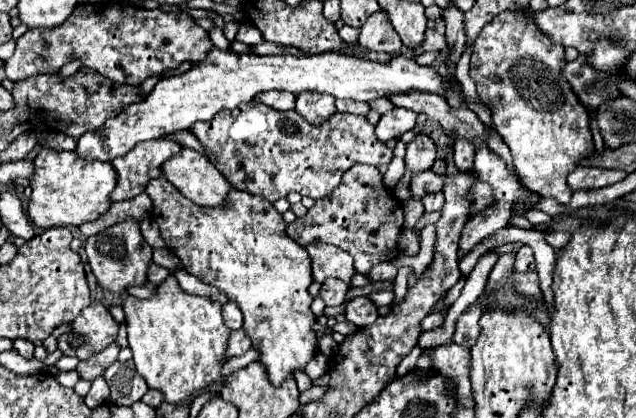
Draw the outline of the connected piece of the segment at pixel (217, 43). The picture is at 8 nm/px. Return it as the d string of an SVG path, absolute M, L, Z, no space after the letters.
M214 27L214 29L210 31L210 39L212 39L214 47L218 47L218 49L222 49L222 51L230 51L230 41L224 37L224 33L222 33L220 27Z

